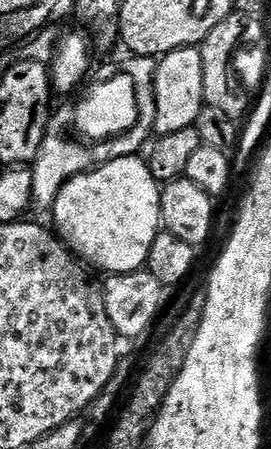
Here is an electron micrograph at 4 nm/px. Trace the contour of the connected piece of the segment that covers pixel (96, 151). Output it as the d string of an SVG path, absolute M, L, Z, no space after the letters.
M71 109L58 110L48 119L48 131L42 140L42 148L31 167L34 176L32 201L37 211L39 209L44 210L44 212L51 211L58 192L64 187L64 183L69 182L70 179L77 178L79 174L85 174L88 170L95 170L97 166L103 166L105 162L111 162L114 158L126 158L135 155L138 150L128 133L109 138L106 142L85 144L74 137L72 131L74 126L73 111Z

